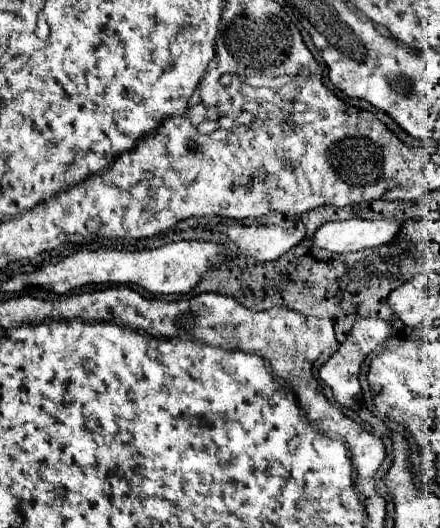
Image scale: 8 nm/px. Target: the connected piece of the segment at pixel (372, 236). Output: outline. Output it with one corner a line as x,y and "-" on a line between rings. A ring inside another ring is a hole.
336,220
316,230
310,244
334,254
348,254
364,248
376,248
398,236
400,220

